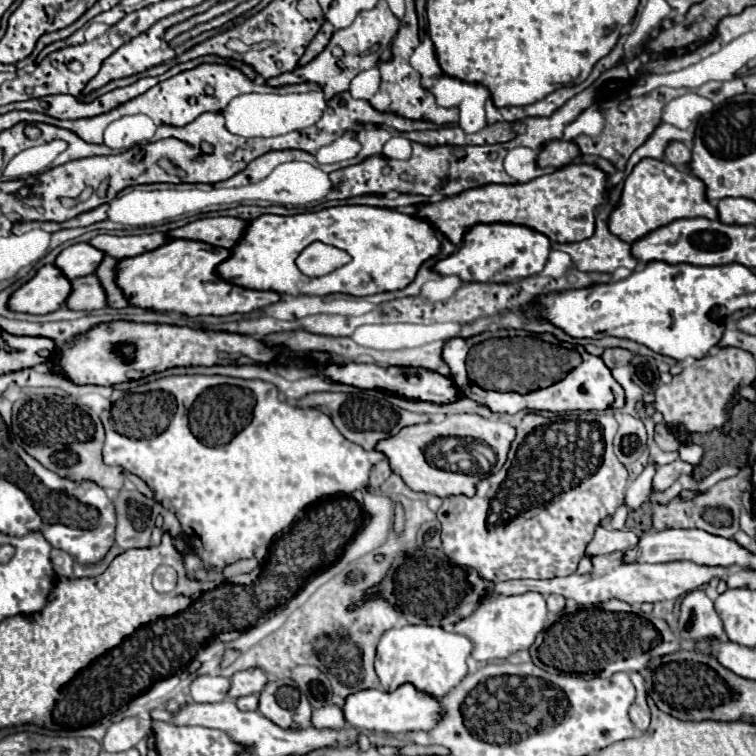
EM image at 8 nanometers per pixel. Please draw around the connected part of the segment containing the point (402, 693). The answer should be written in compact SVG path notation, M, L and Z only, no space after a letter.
M412 683L400 685L396 691L378 691L378 689L366 689L350 695L344 705L344 715L346 721L352 727L358 729L370 729L378 733L408 733L408 731L428 731L432 729L440 717L442 717L442 707L440 701L424 691L418 691Z

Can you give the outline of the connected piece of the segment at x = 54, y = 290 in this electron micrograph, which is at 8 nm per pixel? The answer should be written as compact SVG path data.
M44 265L36 275L16 289L8 299L8 309L20 313L50 313L64 305L70 295L70 281L54 265Z

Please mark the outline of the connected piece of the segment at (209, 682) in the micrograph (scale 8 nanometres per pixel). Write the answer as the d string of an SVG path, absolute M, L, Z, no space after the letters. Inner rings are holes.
M200 675L190 685L190 695L196 703L224 701L230 689L230 679L220 675Z

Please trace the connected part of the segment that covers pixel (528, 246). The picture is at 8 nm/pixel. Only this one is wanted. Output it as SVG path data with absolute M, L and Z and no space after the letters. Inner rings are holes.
M474 225L464 233L462 245L456 253L434 263L432 271L440 275L456 275L460 281L480 281L480 283L512 283L514 279L524 279L538 275L548 259L550 239L522 225Z

